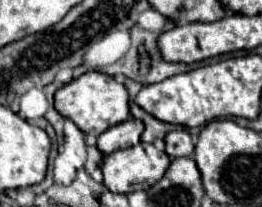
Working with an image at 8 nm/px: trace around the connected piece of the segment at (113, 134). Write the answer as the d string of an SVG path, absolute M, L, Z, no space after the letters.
M127 119L119 125L109 127L105 133L101 133L97 137L97 149L103 155L109 155L109 153L115 153L119 149L133 147L139 143L141 133L143 133L143 123L135 121L135 119Z

